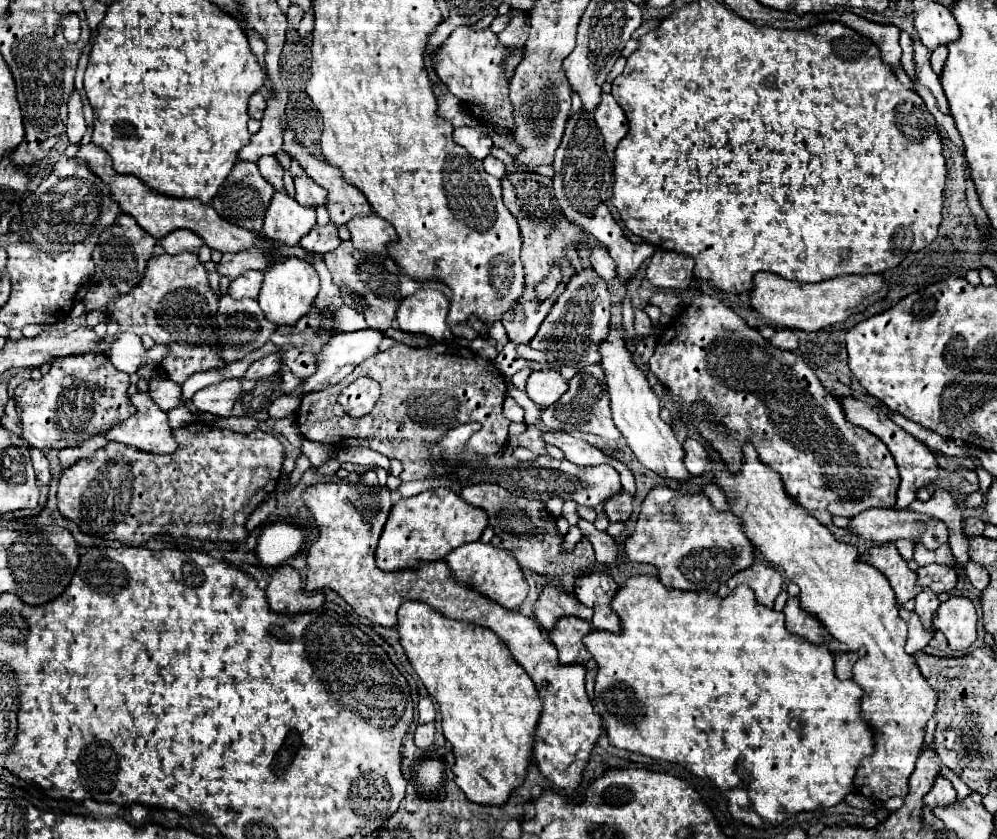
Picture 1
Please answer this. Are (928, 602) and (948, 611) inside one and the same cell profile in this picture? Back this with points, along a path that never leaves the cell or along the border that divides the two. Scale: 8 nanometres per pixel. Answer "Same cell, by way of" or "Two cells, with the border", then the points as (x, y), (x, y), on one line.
Two cells, with the border (935, 630), (935, 627), (932, 623), (932, 617), (934, 616), (934, 613), (938, 610), (938, 607), (941, 603)

